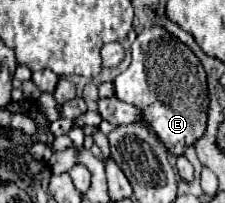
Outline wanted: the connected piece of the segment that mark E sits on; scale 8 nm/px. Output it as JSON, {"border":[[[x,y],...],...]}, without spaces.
{"border":[[[162,27],[142,31],[132,43],[132,63],[114,79],[114,93],[120,101],[138,107],[142,121],[158,135],[168,153],[180,157],[206,133],[208,83],[198,57],[182,41]]]}

